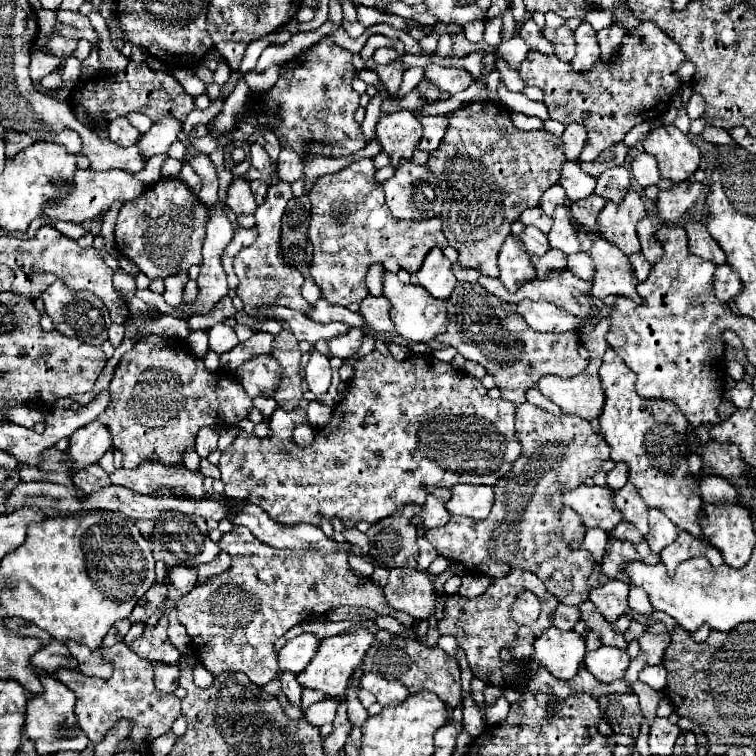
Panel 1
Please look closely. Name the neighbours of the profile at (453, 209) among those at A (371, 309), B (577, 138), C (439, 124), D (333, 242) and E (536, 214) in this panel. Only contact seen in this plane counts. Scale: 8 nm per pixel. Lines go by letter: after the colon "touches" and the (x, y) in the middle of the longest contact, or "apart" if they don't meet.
A: apart
B: touches (563, 149)
C: touches (444, 134)
D: touches (442, 230)
E: touches (526, 209)

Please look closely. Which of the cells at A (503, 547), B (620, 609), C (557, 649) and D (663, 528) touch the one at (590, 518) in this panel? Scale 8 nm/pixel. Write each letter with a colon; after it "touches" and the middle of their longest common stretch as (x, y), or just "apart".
A: touches (572, 507)
B: apart
C: apart
D: apart

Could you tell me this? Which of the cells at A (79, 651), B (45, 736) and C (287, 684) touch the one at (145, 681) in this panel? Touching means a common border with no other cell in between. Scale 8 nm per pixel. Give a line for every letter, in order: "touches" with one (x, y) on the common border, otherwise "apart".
A: touches (97, 676)
B: touches (73, 706)
C: apart

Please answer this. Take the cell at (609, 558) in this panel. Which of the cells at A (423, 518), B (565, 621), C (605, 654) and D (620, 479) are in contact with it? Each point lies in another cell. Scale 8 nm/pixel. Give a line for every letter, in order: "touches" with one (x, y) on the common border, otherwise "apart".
A: apart
B: apart
C: apart
D: apart

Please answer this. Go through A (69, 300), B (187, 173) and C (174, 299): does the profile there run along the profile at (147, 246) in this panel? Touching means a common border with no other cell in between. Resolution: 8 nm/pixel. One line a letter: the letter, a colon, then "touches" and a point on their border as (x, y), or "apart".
A: apart
B: touches (184, 182)
C: touches (175, 273)

